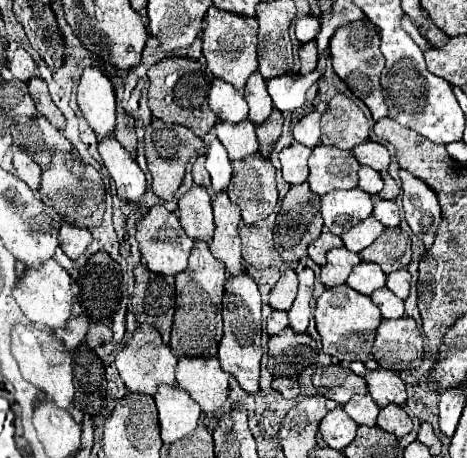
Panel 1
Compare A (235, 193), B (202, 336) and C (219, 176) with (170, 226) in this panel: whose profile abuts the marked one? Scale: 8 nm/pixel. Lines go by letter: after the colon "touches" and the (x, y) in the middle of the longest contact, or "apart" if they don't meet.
A: apart
B: touches (187, 259)
C: apart

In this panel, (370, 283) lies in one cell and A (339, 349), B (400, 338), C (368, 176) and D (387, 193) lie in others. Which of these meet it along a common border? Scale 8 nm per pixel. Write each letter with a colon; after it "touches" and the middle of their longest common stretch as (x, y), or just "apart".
A: touches (356, 290)
B: apart
C: apart
D: apart

